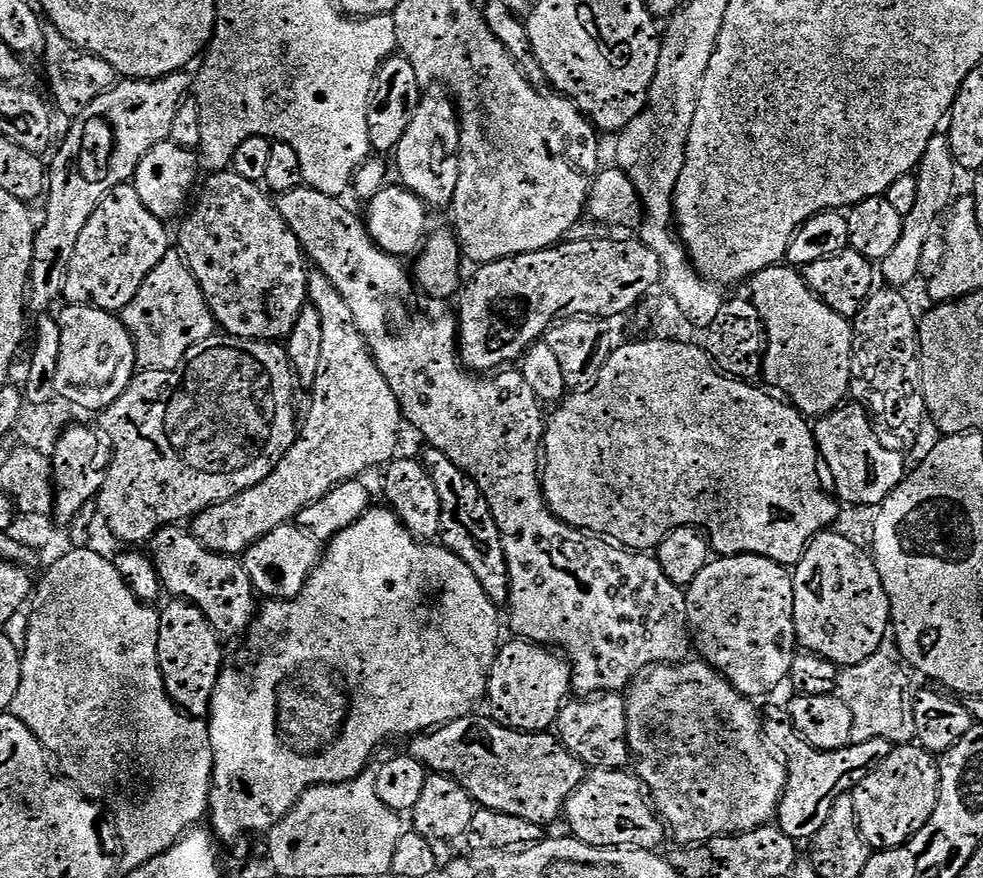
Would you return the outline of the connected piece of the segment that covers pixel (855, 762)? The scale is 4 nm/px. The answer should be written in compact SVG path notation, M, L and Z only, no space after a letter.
M788 718L772 720L769 724L767 721L766 739L782 757L788 773L786 795L778 812L778 827L797 842L811 841L813 836L820 833L832 810L834 797L841 791L840 783L847 776L852 776L863 768L871 769L894 750L893 743L888 740L869 739L867 742L860 742L864 744L856 742L849 747L839 748L837 752L823 752L810 746L810 742L800 736L800 731Z

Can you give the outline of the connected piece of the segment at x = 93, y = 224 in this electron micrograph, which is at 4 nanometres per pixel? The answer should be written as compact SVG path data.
M135 187L113 188L89 219L89 224L82 232L82 236L78 238L77 248L67 261L66 275L62 280L63 299L68 304L88 304L91 308L101 308L103 312L122 313L139 294L147 276L159 266L165 254L170 251L168 232L164 226L166 226L165 221L147 209Z

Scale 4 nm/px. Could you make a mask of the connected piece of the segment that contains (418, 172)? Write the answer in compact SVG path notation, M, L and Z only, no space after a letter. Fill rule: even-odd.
M448 98L444 100L424 100L420 109L411 113L410 119L404 129L404 136L400 144L394 149L396 164L400 167L400 176L403 187L423 200L429 206L435 204L451 205L456 200L458 190L458 178L460 177L460 122L453 101Z

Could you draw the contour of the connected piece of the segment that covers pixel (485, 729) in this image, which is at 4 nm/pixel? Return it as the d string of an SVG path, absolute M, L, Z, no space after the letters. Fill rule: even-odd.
M476 720L473 724L457 722L422 734L411 741L410 755L424 765L429 773L443 774L459 781L481 809L492 808L495 812L514 814L535 824L547 825L547 820L561 815L566 794L581 787L582 777L580 778L580 772L575 768L578 760L558 743L555 735L518 732L493 720Z

